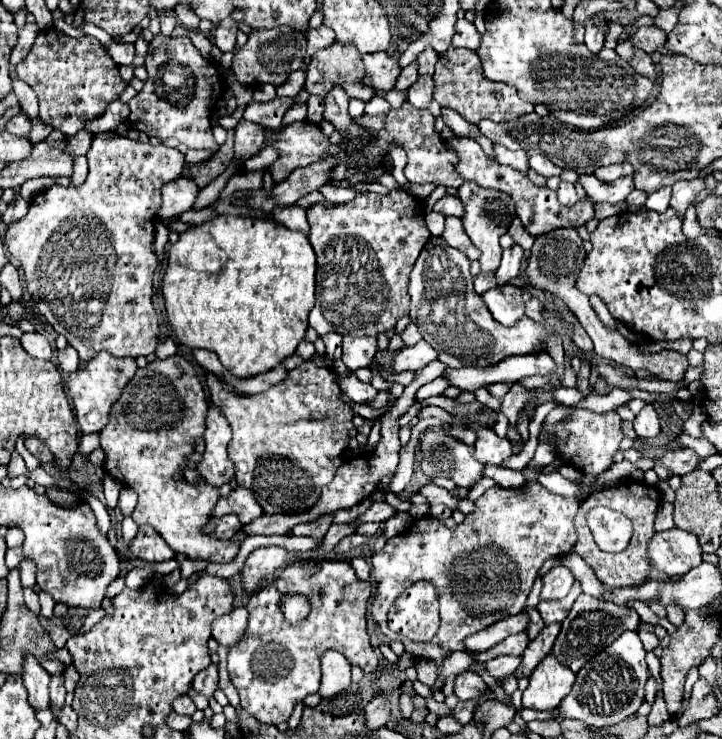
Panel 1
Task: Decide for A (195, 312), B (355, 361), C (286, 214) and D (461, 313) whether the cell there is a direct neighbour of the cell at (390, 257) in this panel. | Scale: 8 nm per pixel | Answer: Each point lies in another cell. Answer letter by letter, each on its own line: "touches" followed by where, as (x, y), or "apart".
A: touches (315, 279)
B: touches (359, 336)
C: touches (308, 222)
D: touches (411, 272)

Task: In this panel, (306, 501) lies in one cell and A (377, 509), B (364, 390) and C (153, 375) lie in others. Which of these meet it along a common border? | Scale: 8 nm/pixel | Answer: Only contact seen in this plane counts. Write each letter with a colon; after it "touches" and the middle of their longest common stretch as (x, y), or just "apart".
A: apart
B: touches (337, 382)
C: touches (206, 391)

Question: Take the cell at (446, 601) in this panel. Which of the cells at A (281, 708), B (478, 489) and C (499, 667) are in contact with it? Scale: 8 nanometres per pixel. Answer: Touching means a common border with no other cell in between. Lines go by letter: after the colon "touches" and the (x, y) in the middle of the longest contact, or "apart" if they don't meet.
A: touches (369, 601)
B: touches (484, 492)
C: apart

